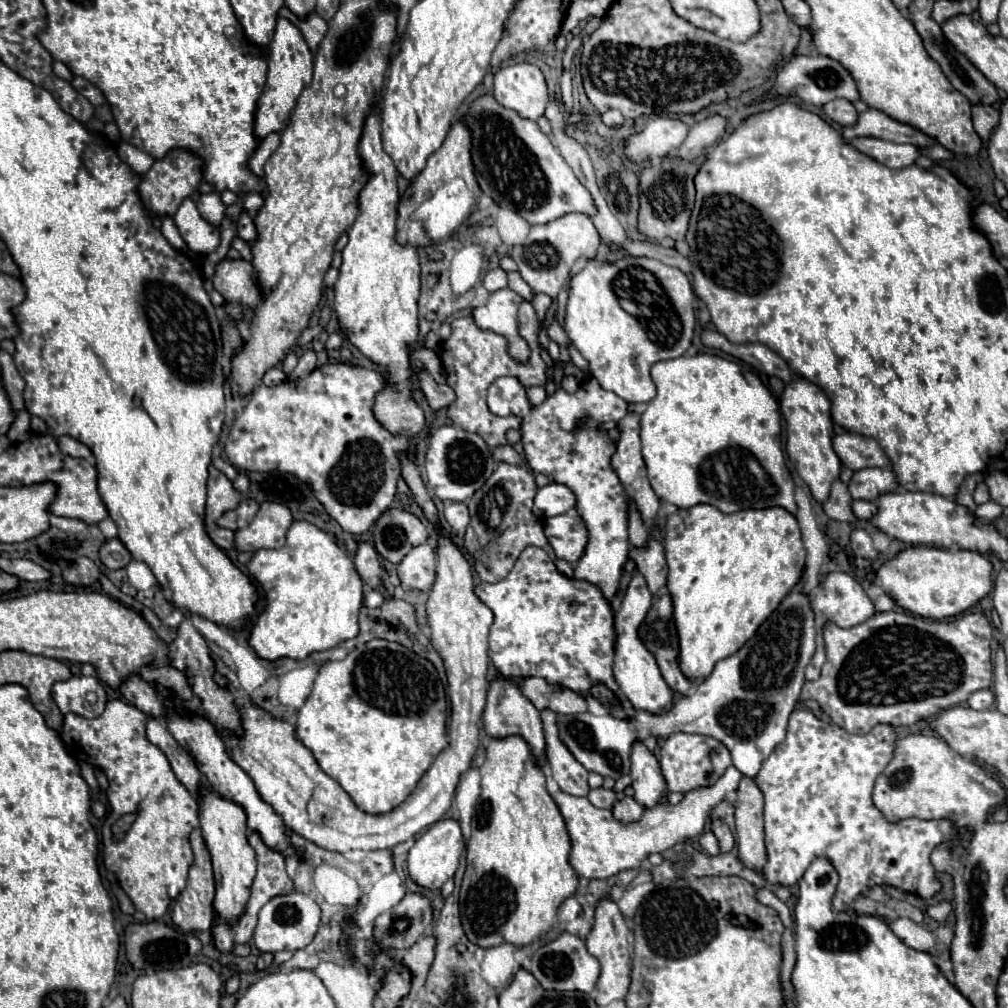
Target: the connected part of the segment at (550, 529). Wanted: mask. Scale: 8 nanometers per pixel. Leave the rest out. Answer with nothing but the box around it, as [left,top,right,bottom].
[544,511,586,563]

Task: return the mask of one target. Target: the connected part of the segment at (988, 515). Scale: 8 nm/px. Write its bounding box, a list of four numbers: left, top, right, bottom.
[974,501,1002,525]

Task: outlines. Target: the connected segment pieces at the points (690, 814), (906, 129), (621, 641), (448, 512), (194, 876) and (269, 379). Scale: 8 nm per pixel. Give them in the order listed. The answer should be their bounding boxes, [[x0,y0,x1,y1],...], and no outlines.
[[552,765,742,879],[842,109,934,147],[614,571,674,713],[444,503,470,535],[171,829,214,931],[262,367,286,385]]

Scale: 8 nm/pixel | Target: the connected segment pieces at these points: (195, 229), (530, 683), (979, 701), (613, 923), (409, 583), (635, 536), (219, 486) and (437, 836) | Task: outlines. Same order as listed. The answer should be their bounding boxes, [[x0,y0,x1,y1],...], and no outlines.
[[174,199,220,255],[520,677,586,713],[968,689,994,709],[586,899,632,1007],[398,543,436,591],[628,503,648,547],[204,467,240,527],[408,819,464,889]]

